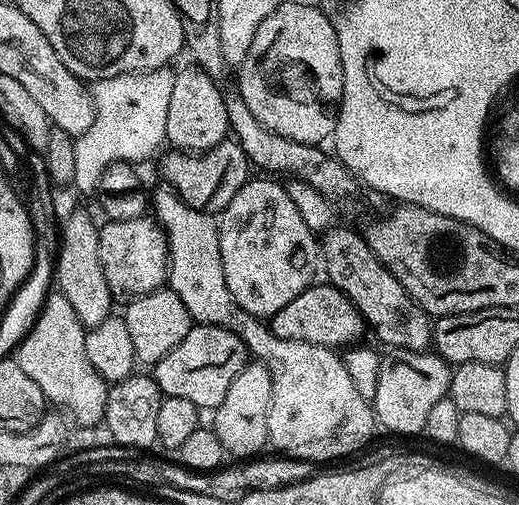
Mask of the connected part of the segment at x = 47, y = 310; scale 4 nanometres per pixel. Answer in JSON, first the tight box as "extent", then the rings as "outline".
{"extent":[17,293,107,427],"outline":[[[58,293],[48,294],[39,311],[33,329],[17,348],[17,362],[25,374],[41,389],[44,400],[61,410],[79,427],[91,427],[103,419],[107,404],[107,380],[100,377],[97,369],[85,357],[85,328],[73,313],[73,305]]]}

